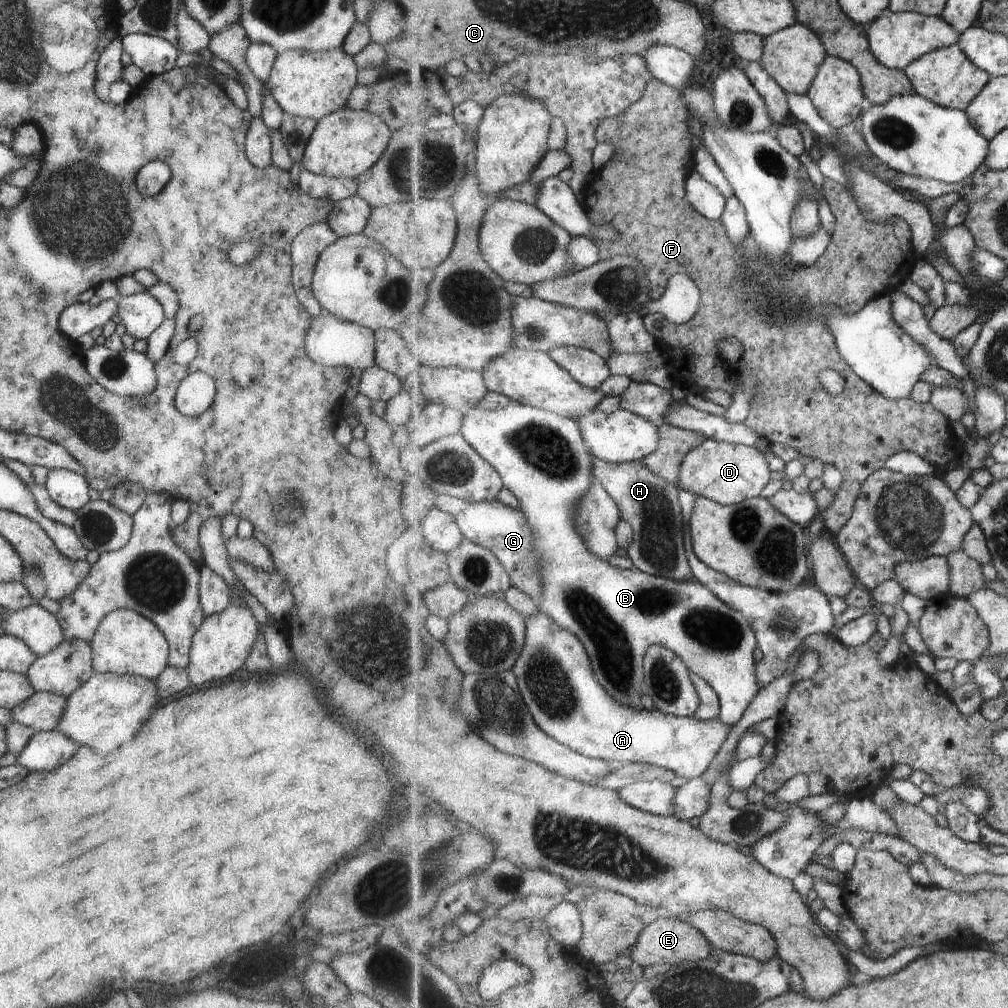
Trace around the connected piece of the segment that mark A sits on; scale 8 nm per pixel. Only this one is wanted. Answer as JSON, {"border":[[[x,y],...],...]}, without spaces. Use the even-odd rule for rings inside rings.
{"border":[[[539,610],[536,615],[526,618],[527,638],[523,653],[512,668],[519,682],[519,688],[534,721],[557,742],[588,757],[618,764],[647,763],[672,770],[676,776],[689,782],[701,777],[712,766],[716,756],[728,739],[733,727],[721,719],[702,721],[692,716],[675,716],[655,709],[629,707],[614,701],[613,697],[596,679],[592,658],[584,643],[576,634],[565,630],[546,612]]]}

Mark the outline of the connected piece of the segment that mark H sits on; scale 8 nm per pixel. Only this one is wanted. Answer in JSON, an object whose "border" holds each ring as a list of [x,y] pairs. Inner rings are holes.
{"border":[[[595,456],[592,459],[595,480],[616,500],[623,520],[634,530],[632,545],[623,552],[631,558],[635,568],[658,577],[695,582],[696,576],[689,564],[685,546],[689,532],[685,530],[685,518],[680,505],[681,488],[649,470],[641,461],[610,463]]]}

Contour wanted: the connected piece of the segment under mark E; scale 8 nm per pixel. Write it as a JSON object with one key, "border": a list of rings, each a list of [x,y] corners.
{"border":[[[669,917],[666,919],[657,919],[653,923],[645,926],[644,931],[638,937],[636,945],[629,949],[627,957],[637,964],[644,966],[653,966],[653,964],[670,964],[676,967],[685,961],[702,961],[708,959],[714,954],[712,942],[692,924],[683,919]]]}

